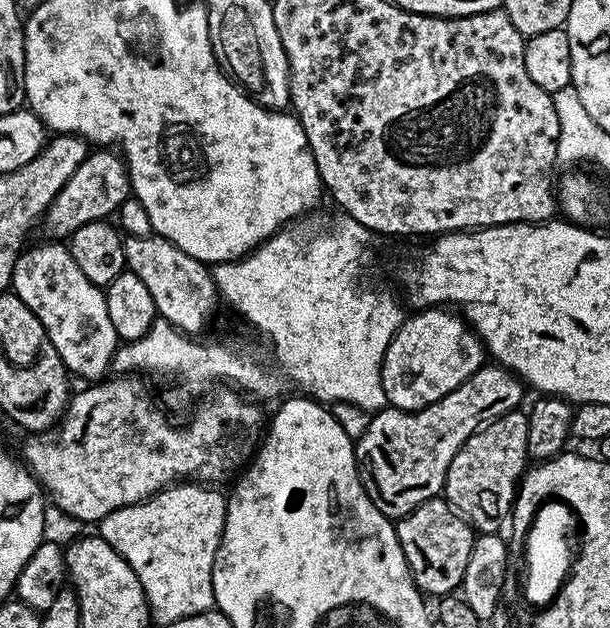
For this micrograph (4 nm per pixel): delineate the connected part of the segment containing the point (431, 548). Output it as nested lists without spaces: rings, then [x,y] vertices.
[[[436,497],[422,503],[395,523],[395,532],[415,586],[424,596],[442,597],[462,588],[465,565],[469,565],[469,553],[477,535],[470,522],[446,498]]]

